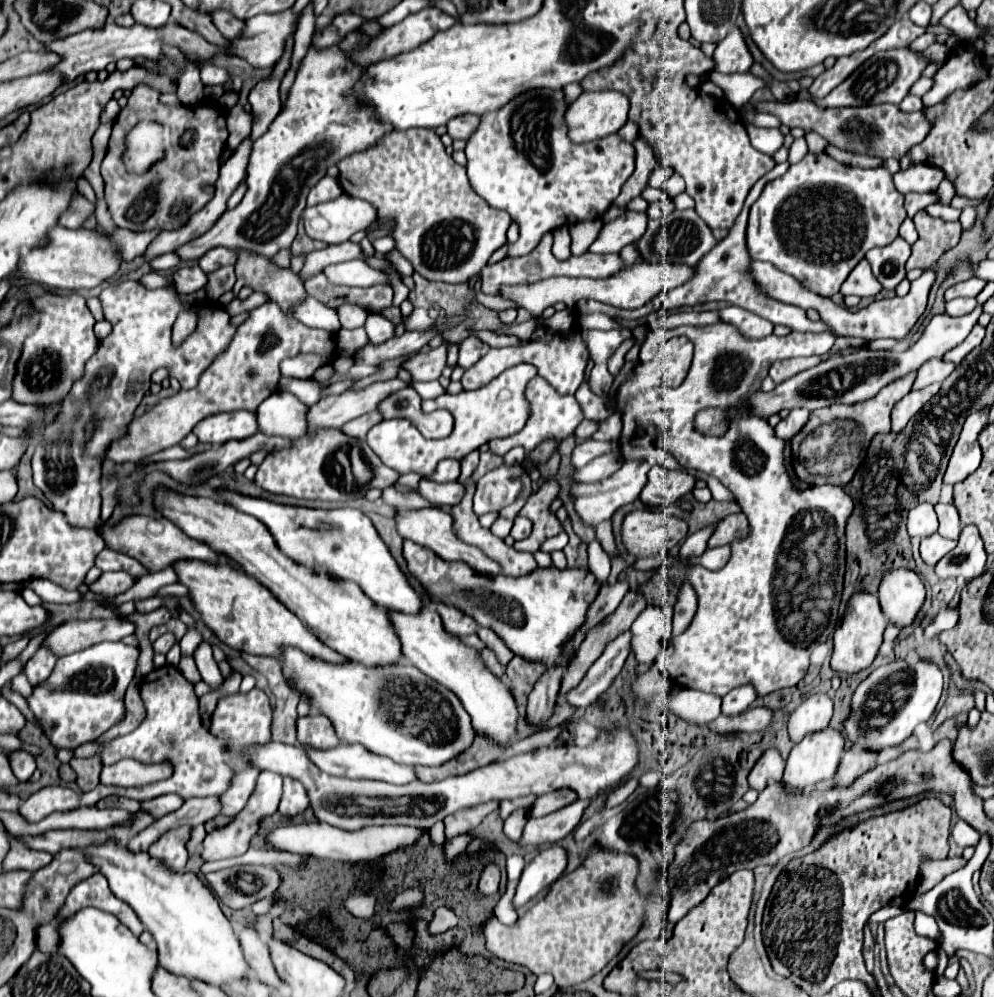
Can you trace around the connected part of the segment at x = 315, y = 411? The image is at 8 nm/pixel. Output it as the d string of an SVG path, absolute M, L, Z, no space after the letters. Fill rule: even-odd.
M394 378L370 384L362 390L346 390L342 394L332 394L322 398L322 402L314 404L308 412L308 432L316 428L342 428L352 418L368 414L378 408L378 402L398 390L402 390L406 382Z

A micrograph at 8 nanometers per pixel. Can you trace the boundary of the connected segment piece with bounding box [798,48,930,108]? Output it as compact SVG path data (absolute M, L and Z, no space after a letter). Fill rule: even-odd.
M898 48L898 50L886 50L874 54L874 58L866 60L858 70L854 70L838 88L834 88L828 96L816 100L808 94L808 90L800 90L798 98L802 100L814 100L822 108L840 108L840 106L870 106L870 104L900 104L902 98L908 96L910 86L922 76L924 68L930 64L928 58L924 58L922 52L914 52L910 48Z

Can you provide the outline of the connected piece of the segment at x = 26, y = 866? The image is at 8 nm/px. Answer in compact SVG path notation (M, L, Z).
M14 840L10 852L6 854L6 862L2 870L30 870L36 872L42 866L52 862L52 854L48 852L38 852L38 850L28 850L22 842Z

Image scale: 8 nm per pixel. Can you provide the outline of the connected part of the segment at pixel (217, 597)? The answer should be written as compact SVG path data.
M182 560L174 562L174 572L178 582L188 588L188 598L192 600L194 610L200 614L200 620L230 648L244 650L248 654L260 656L276 656L284 646L298 646L306 654L314 658L322 658L326 662L344 662L346 658L338 652L326 648L314 634L302 626L296 614L292 614L282 602L278 602L272 592L260 586L258 580L248 574L226 566L226 562L198 562L198 560Z

